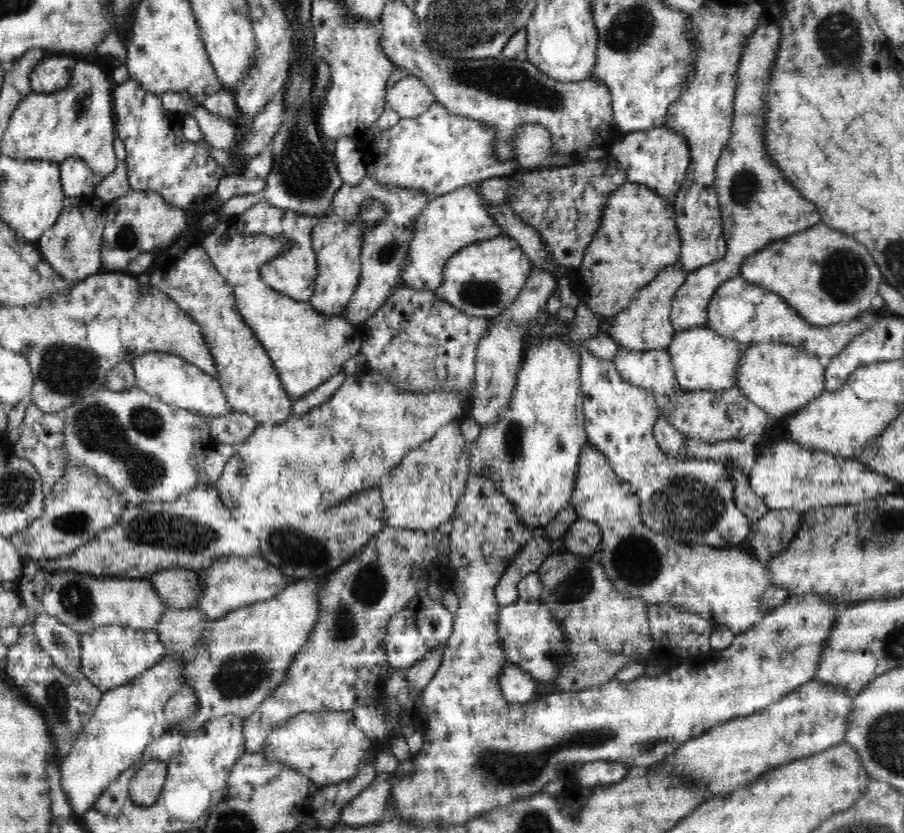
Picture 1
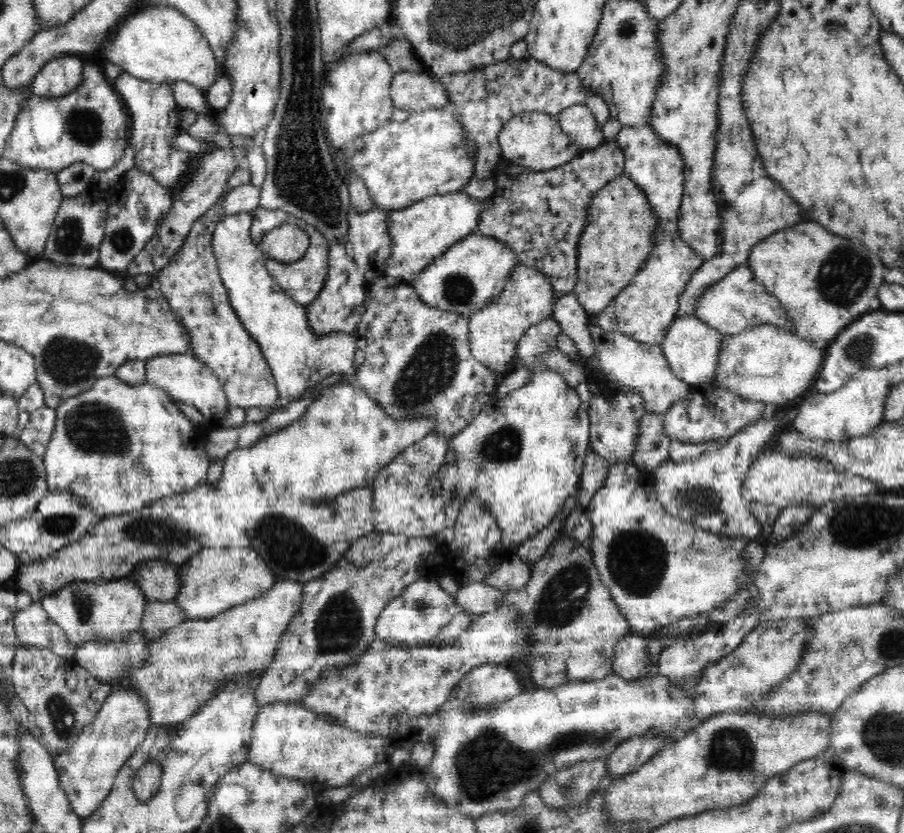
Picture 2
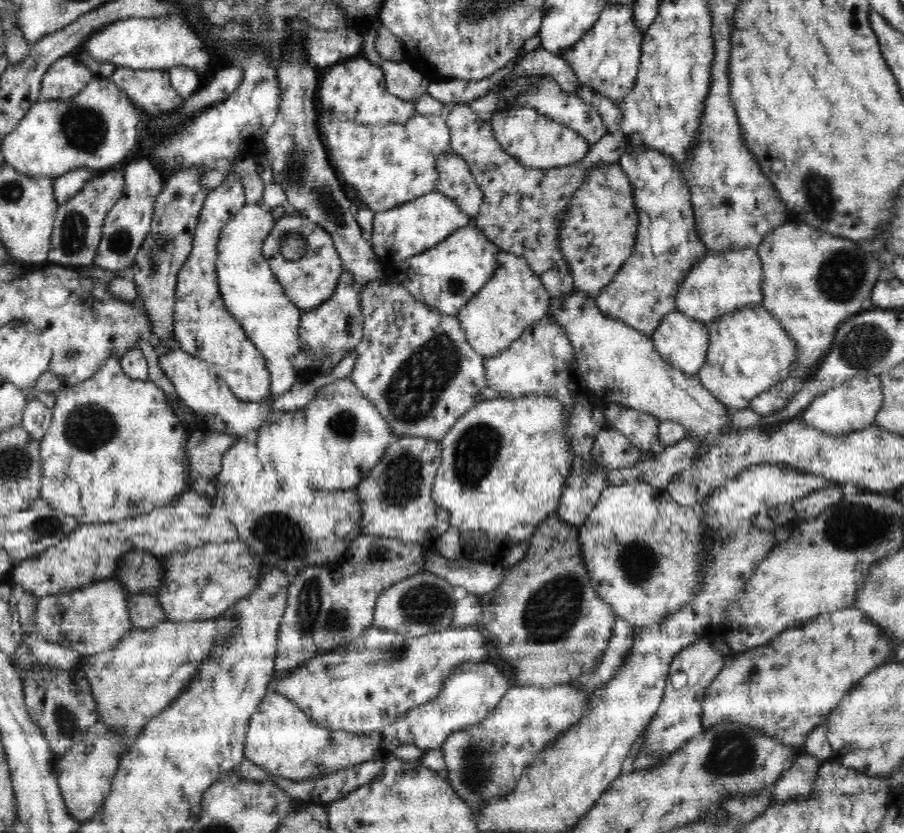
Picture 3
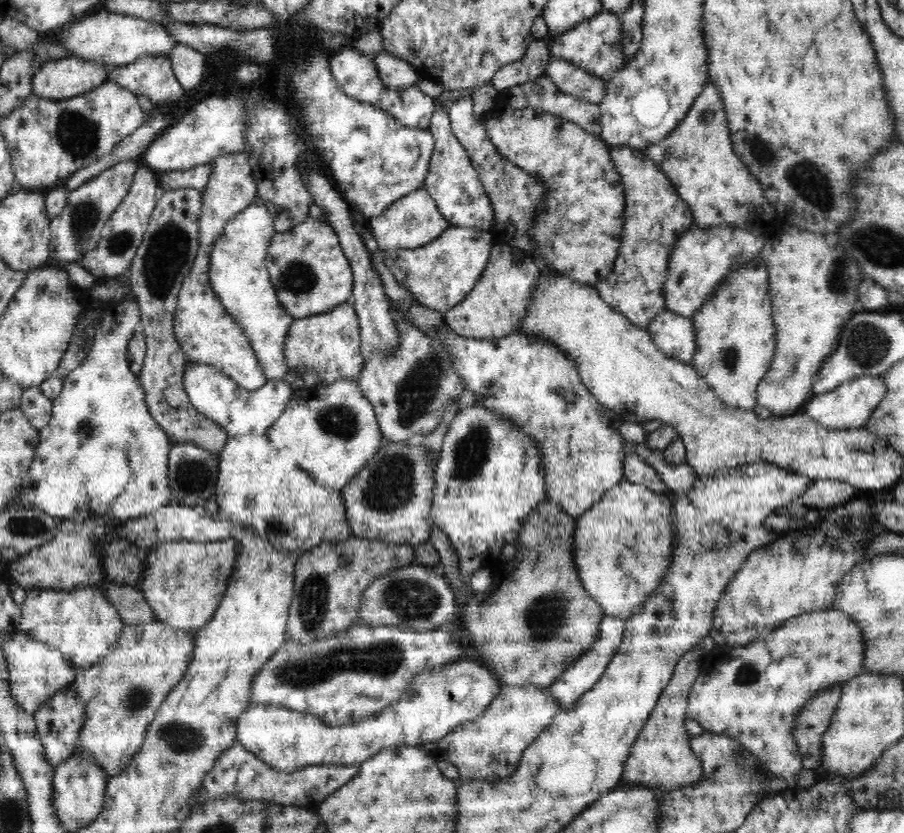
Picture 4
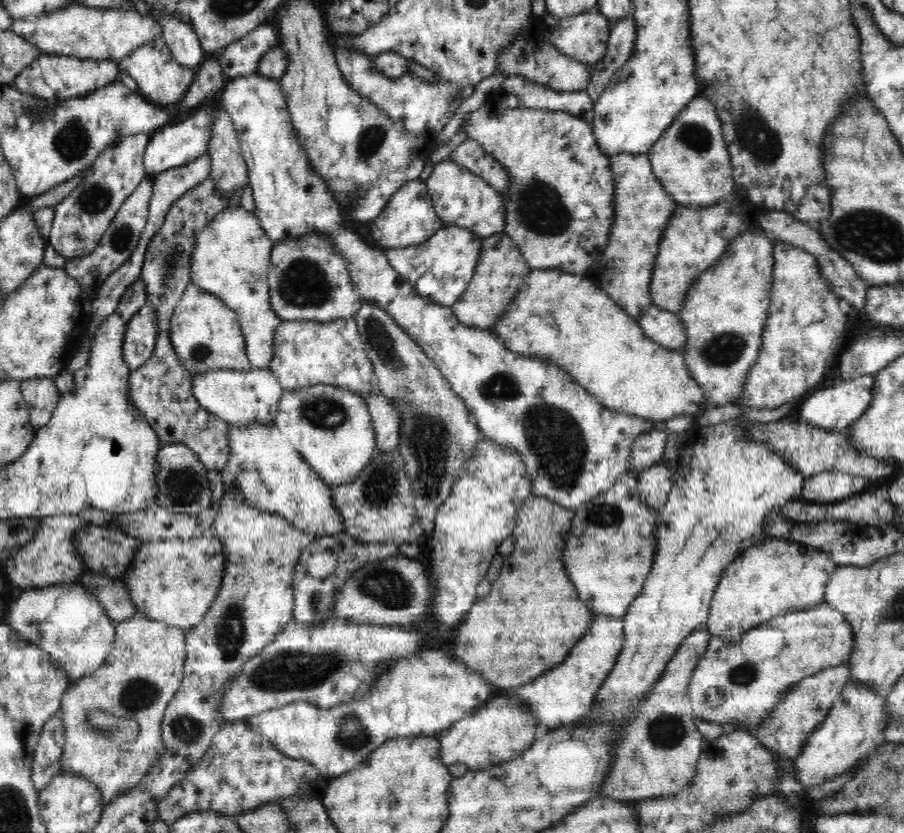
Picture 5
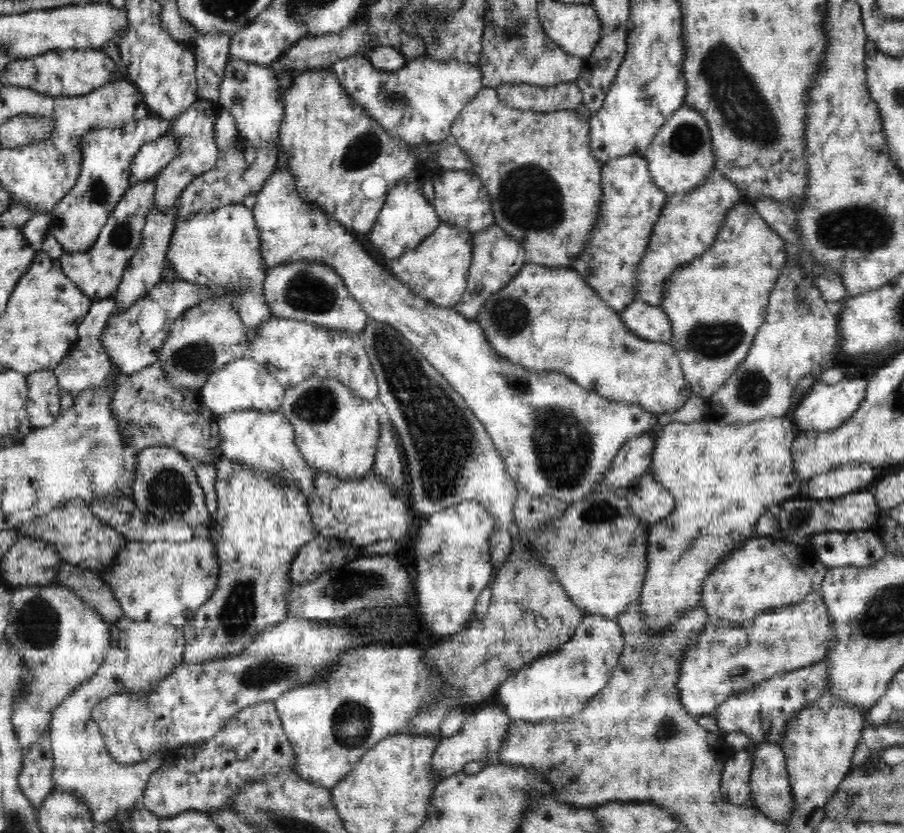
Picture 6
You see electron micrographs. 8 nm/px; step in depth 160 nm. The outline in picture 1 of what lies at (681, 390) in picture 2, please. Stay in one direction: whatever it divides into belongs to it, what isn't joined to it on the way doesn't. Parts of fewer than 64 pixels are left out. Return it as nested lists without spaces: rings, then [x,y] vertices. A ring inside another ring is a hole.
[[[619,347],[613,359],[621,378],[634,386],[652,391],[659,405],[666,406],[668,399],[681,390],[668,350],[638,352]]]

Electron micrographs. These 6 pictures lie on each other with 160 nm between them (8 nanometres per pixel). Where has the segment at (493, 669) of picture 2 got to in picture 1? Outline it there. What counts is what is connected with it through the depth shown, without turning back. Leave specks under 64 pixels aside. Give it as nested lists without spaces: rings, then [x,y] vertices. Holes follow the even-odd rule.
[[[510,664],[503,668],[498,678],[503,697],[512,704],[526,704],[537,698],[536,680],[529,671]]]

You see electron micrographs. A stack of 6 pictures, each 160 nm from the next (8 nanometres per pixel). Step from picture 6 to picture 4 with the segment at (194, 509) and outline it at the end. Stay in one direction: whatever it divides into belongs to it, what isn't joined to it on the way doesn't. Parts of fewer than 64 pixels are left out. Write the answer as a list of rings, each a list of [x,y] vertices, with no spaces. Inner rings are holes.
[[[176,443],[169,452],[169,487],[171,502],[186,506],[202,506],[208,503],[210,494],[218,484],[219,457],[213,450],[206,450],[194,443]]]

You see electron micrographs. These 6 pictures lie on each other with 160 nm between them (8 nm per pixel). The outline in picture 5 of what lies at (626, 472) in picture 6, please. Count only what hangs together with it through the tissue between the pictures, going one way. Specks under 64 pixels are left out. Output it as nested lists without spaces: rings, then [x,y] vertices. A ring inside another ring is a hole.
[[[652,428],[644,432],[631,447],[631,466],[642,471],[662,461],[670,433]]]

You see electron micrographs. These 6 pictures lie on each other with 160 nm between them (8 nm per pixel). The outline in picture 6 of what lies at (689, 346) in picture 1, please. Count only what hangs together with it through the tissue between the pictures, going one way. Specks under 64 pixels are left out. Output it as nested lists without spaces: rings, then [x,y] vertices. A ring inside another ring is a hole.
[[[638,299],[621,314],[624,325],[640,339],[672,345],[672,323],[661,307],[652,306]]]

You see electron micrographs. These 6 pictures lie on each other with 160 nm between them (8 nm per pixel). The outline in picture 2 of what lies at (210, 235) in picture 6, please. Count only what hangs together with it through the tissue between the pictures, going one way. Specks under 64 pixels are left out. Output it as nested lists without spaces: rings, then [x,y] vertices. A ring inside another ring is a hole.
[[[247,212],[225,216],[214,228],[212,252],[218,261],[232,309],[266,357],[279,390],[278,404],[282,408],[330,376],[353,377],[358,338],[356,334],[342,331],[316,335],[310,327],[306,305],[294,302],[266,270],[271,263],[291,263],[302,258],[308,250],[308,235],[300,227],[284,223],[266,232],[256,242],[251,236],[251,222],[252,217]]]

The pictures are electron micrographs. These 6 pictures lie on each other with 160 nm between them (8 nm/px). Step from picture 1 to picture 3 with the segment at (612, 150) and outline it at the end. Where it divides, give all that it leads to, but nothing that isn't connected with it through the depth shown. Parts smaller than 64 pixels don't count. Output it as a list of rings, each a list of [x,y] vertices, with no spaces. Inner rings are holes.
[[[635,132],[626,134],[626,150],[619,164],[633,184],[634,202],[639,223],[636,244],[631,257],[622,265],[620,272],[597,296],[598,309],[607,317],[630,326],[633,330],[653,338],[662,320],[677,311],[676,297],[681,282],[708,252],[700,235],[696,234],[695,212],[691,203],[691,192],[678,163],[667,154],[646,146]]]

